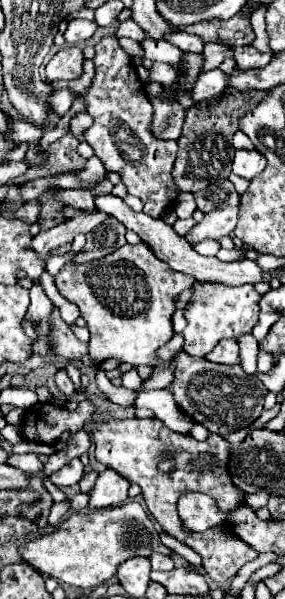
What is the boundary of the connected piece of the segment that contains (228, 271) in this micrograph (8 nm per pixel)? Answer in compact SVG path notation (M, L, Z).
M105 194L105 196L99 196L99 198L95 198L95 204L97 204L97 208L101 210L101 212L105 212L105 214L109 214L109 216L115 216L121 224L125 224L125 228L127 230L133 230L135 234L139 234L139 238L155 252L155 256L159 256L159 260L163 260L165 264L169 264L169 268L173 268L173 270L177 270L177 272L183 272L183 274L191 274L195 280L199 280L199 282L219 282L219 284L237 284L237 286L241 286L241 284L255 284L255 282L259 282L259 280L265 280L267 276L269 276L269 272L265 274L265 272L261 272L261 268L257 266L257 262L253 262L253 260L241 260L241 262L221 262L221 260L217 260L217 258L205 258L205 256L201 256L201 254L197 254L193 248L191 248L191 244L185 240L185 238L181 238L181 236L177 236L175 232L173 232L173 228L169 226L169 224L165 224L161 218L159 220L155 220L155 218L151 218L151 216L147 216L145 212L133 212L121 198L117 198L117 196L111 196L111 194Z

